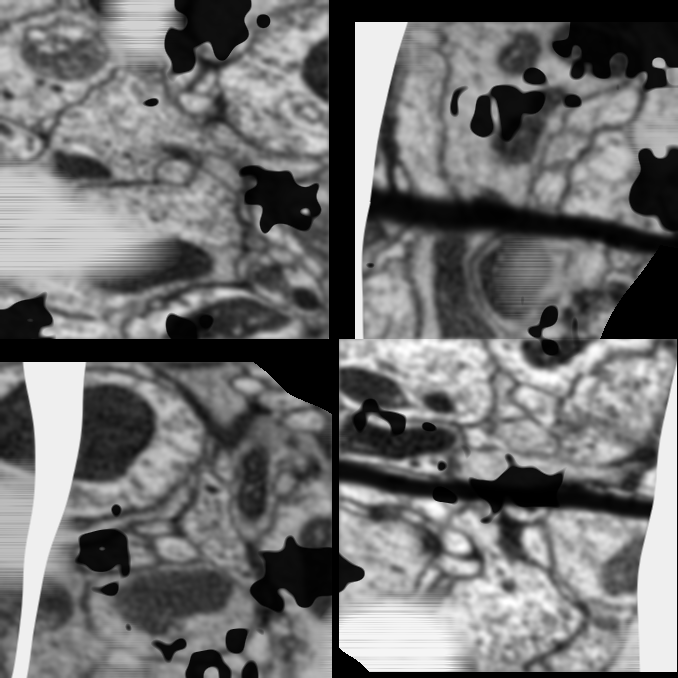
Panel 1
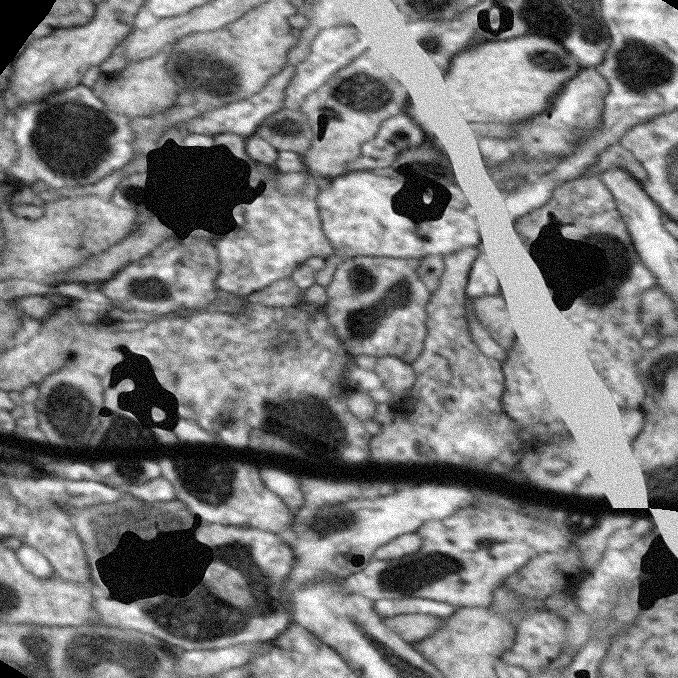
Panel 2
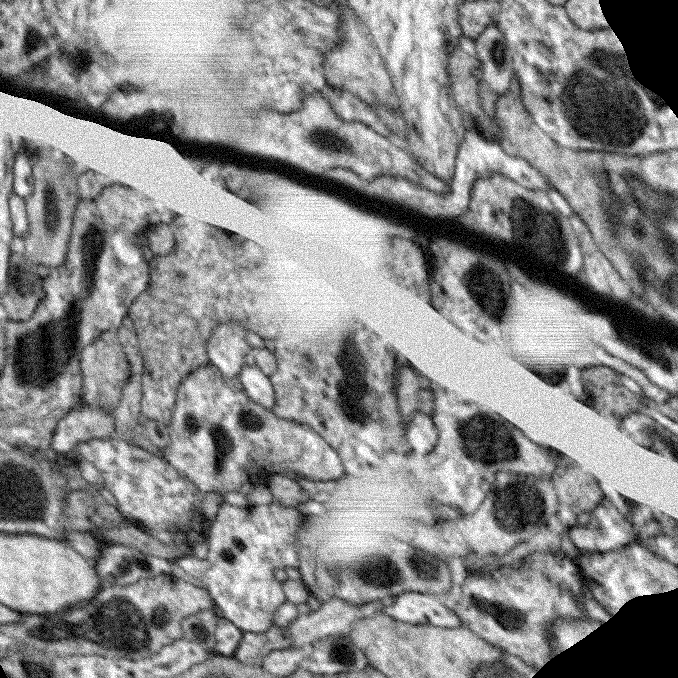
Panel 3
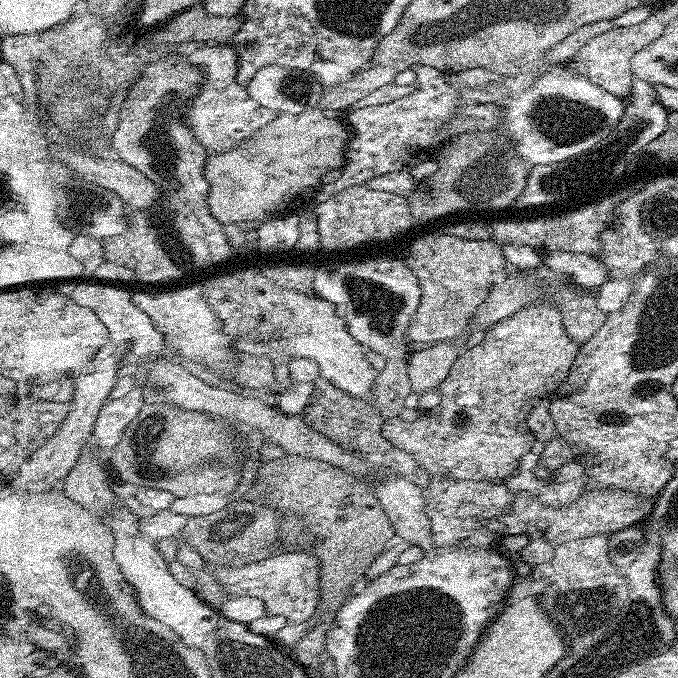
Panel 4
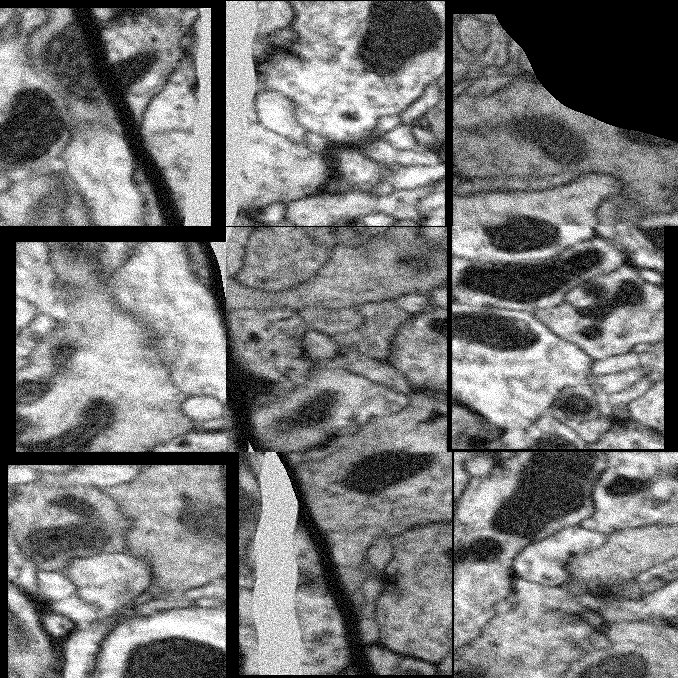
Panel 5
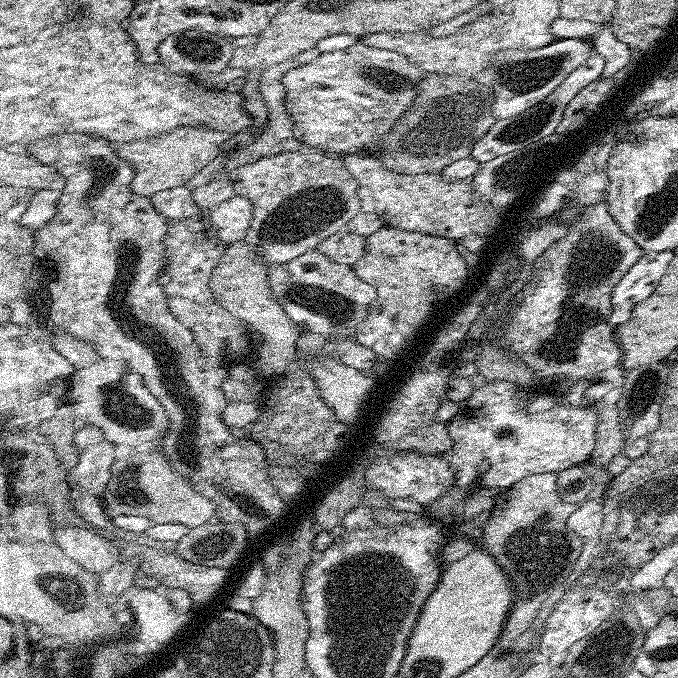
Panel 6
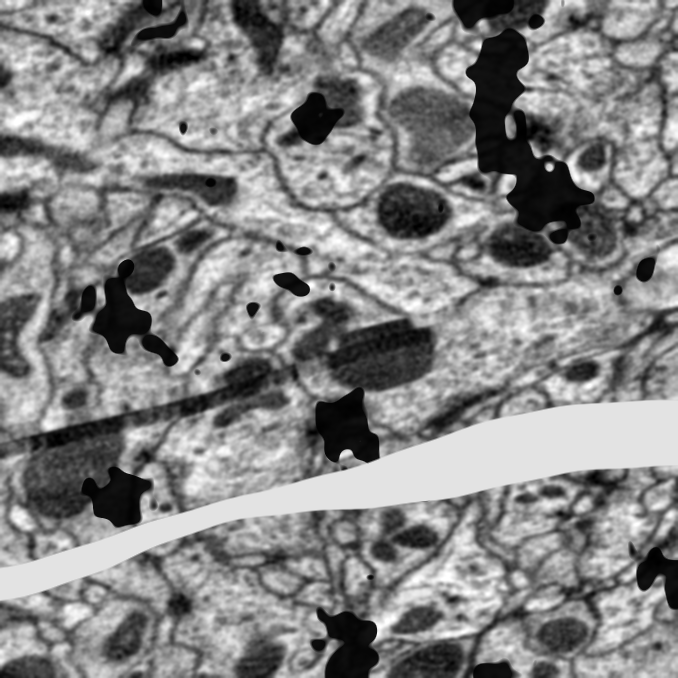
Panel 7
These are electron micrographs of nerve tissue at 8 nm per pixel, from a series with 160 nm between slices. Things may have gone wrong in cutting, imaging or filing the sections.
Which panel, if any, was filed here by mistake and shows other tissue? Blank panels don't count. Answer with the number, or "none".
none

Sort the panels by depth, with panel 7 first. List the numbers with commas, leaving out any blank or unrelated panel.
7, 2, 3, 6, 4, 5, 1

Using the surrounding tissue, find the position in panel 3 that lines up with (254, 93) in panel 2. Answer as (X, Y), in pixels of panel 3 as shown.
(201, 677)

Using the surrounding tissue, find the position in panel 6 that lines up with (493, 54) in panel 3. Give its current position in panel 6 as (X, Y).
(179, 44)

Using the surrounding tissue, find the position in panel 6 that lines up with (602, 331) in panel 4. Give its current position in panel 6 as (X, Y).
(525, 270)

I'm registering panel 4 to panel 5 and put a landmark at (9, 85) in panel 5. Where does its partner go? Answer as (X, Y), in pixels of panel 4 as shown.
(41, 174)

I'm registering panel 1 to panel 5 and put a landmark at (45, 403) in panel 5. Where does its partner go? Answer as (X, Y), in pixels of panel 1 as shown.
(561, 68)

